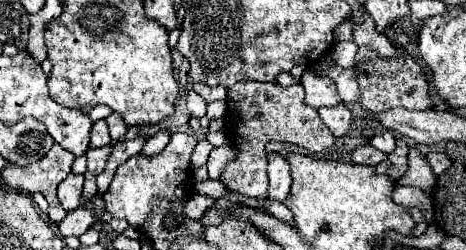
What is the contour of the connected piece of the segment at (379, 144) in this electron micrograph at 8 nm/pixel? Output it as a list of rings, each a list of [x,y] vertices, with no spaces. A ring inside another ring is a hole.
[[[387,129],[377,131],[377,133],[369,139],[369,143],[371,143],[375,149],[379,149],[379,151],[383,151],[383,153],[387,153],[387,155],[395,149],[395,137],[393,137],[393,133],[387,131]]]

